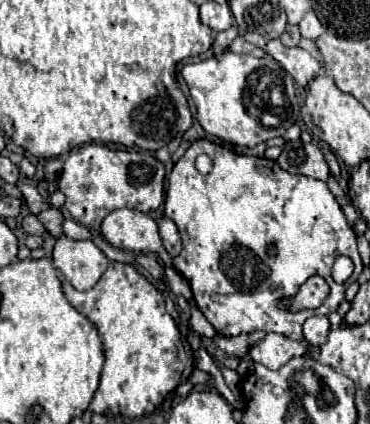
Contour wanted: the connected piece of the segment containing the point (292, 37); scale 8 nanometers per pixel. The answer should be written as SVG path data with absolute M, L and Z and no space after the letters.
M287 26L287 30L281 34L281 44L283 46L297 46L299 44L299 38L301 38L301 34L299 34L299 28L297 26Z

